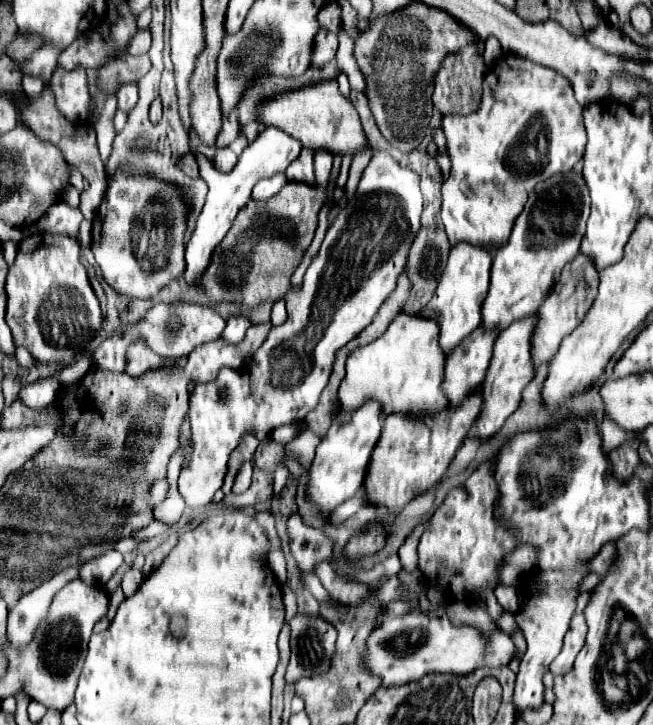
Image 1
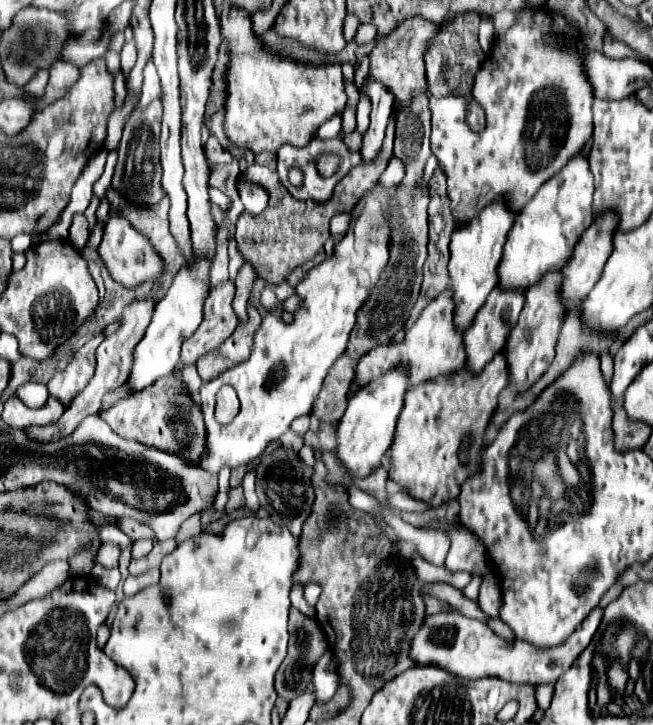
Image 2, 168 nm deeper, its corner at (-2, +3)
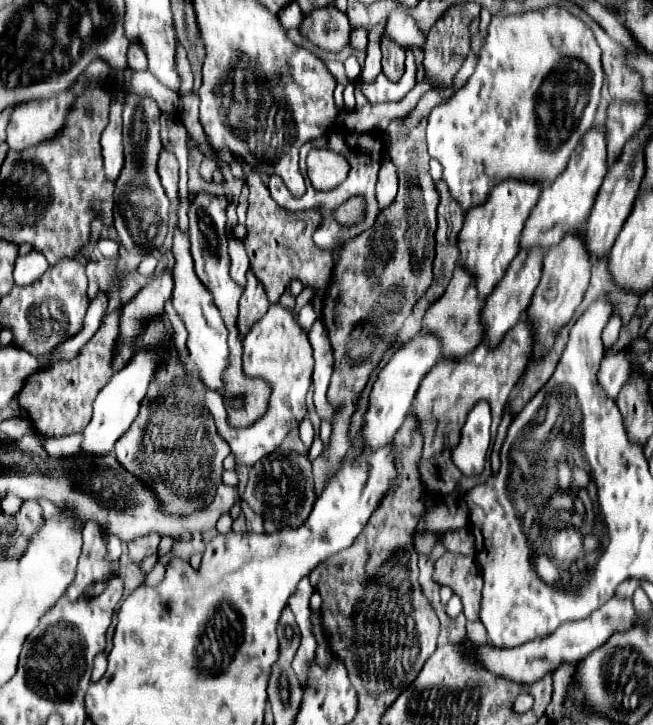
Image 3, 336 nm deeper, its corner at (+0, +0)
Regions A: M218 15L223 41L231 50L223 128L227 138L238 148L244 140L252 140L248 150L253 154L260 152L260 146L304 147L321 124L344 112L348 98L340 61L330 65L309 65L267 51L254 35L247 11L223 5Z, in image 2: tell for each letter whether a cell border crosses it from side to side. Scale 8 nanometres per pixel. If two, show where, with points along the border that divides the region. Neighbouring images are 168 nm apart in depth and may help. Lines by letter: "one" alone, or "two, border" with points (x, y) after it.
A: one

